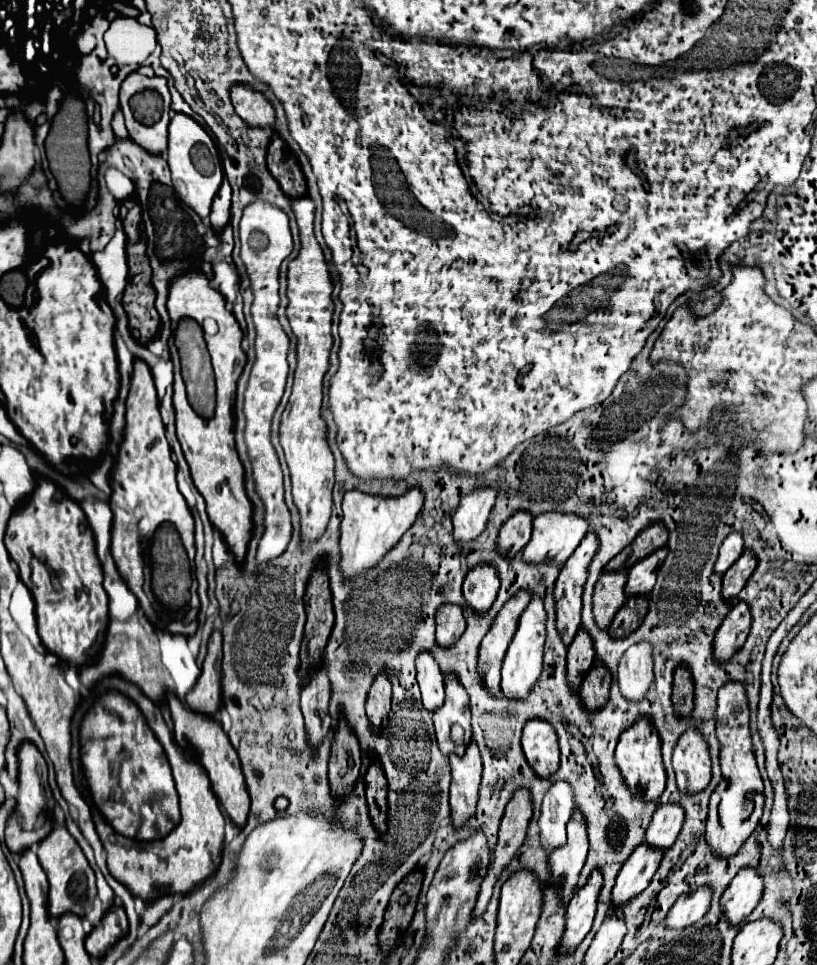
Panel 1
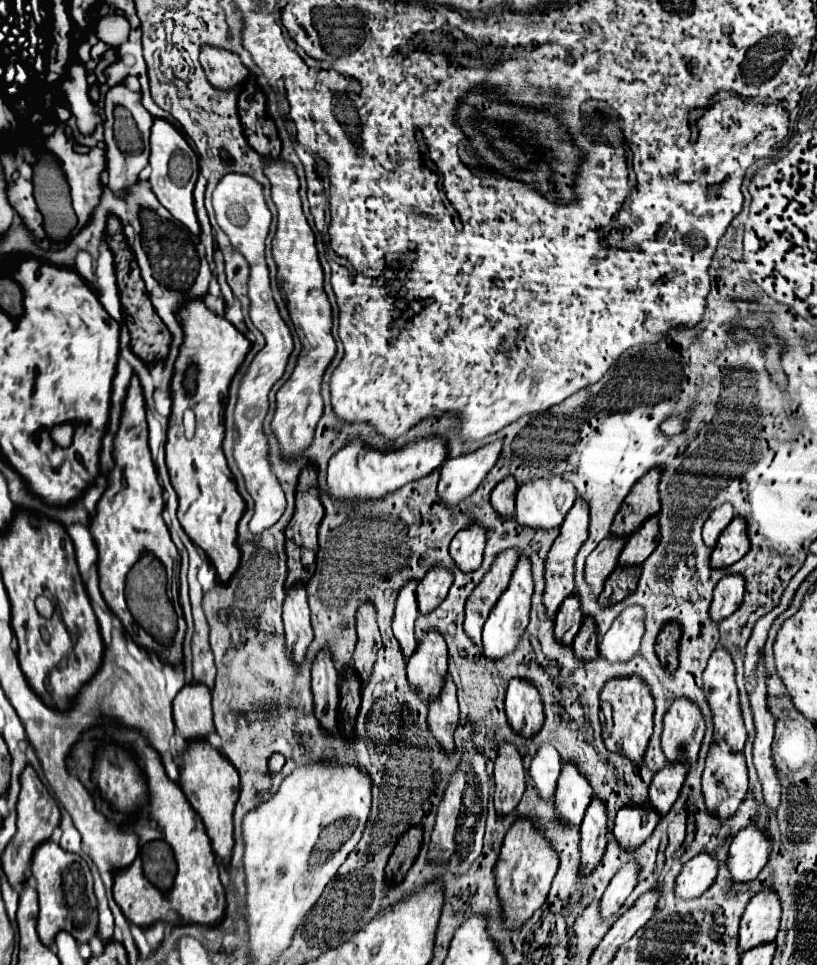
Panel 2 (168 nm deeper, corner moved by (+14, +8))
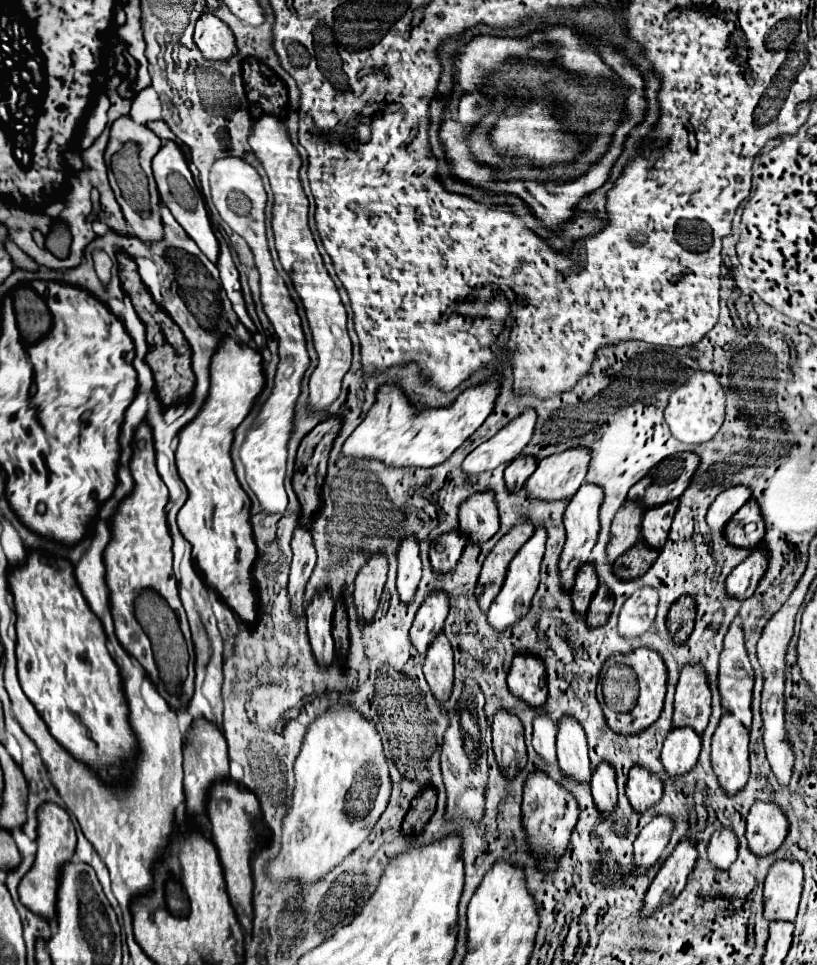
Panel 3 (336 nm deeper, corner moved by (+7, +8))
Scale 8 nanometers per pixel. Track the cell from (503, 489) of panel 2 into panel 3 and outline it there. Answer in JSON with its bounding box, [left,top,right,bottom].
[504,456,538,490]

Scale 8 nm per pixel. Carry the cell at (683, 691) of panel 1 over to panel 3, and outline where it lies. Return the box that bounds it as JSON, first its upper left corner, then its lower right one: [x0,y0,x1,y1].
[668,596,696,644]

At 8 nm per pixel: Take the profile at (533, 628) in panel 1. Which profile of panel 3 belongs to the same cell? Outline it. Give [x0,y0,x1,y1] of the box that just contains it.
[488,524,546,630]

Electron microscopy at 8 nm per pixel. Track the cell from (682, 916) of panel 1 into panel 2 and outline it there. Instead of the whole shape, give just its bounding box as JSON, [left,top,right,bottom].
[675,852,717,900]

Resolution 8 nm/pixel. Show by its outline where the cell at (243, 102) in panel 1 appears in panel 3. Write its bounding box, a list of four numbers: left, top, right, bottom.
[194,14,236,60]

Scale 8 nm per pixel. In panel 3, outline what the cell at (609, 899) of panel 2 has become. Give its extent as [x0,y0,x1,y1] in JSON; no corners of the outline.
[634,814,674,874]

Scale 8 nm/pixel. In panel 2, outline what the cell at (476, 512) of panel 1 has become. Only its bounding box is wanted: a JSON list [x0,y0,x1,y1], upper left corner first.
[439,442,501,506]

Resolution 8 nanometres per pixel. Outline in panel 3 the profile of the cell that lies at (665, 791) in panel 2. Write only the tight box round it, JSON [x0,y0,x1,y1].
[662,726,700,776]

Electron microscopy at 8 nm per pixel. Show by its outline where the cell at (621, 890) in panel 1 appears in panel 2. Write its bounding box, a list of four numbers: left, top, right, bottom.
[613,806,657,852]

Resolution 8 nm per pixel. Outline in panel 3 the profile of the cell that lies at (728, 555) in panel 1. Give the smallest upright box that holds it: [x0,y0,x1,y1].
[706,484,752,528]

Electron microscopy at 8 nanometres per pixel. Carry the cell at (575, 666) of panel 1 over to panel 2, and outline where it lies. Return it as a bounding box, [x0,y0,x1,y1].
[555,596,583,646]

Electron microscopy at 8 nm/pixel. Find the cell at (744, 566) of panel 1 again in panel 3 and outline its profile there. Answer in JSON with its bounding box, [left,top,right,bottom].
[724,498,766,548]

